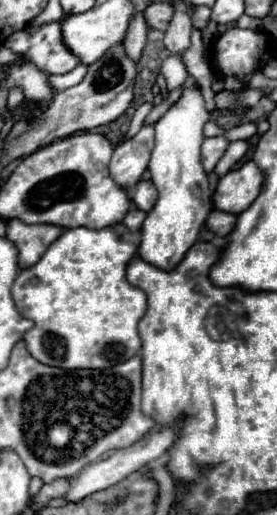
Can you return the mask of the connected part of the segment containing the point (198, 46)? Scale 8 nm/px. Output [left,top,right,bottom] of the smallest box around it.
[183,29,215,111]

